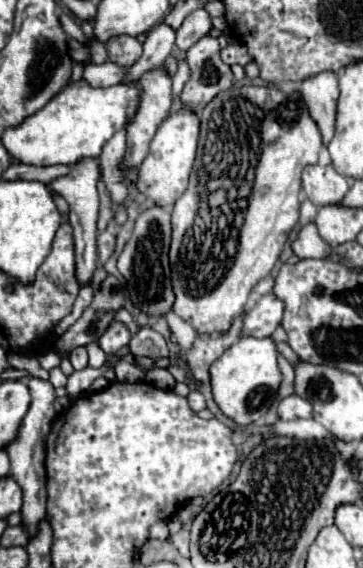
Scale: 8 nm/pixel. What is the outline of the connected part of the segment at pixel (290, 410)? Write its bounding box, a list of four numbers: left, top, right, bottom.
[279,394,311,420]

